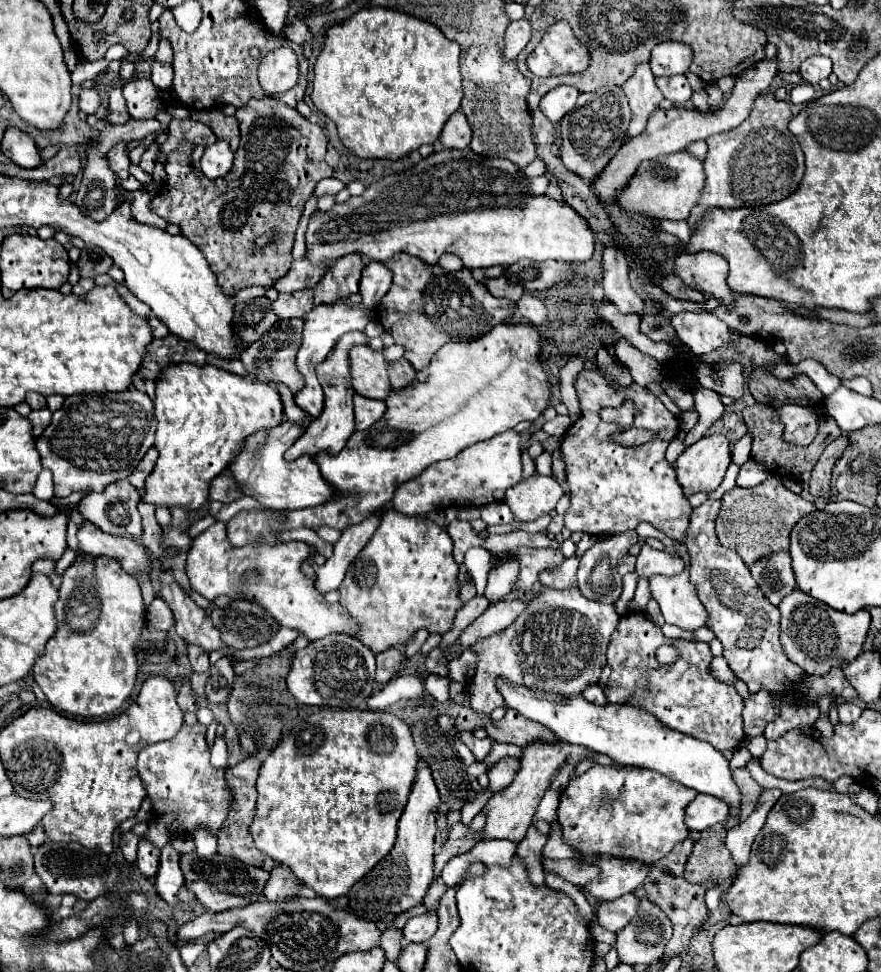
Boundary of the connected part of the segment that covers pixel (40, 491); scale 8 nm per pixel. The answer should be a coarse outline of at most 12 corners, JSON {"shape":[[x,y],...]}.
{"shape":[[51,471],[39,473],[33,495],[49,501],[53,497]]}

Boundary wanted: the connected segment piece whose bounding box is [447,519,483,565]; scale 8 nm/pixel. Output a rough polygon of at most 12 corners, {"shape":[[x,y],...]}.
{"shape":[[451,521],[447,533],[459,565],[471,547],[483,541],[467,521]]}

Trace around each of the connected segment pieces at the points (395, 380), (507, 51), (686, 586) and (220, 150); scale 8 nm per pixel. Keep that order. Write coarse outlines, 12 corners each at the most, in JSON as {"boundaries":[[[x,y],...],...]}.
{"boundaries":[[[407,359],[389,363],[389,379],[395,391],[415,379]],[[527,19],[511,21],[503,57],[513,61],[531,39]],[[689,571],[651,575],[649,587],[667,623],[705,625]],[[217,141],[201,157],[209,179],[225,177],[233,167],[229,143]]]}

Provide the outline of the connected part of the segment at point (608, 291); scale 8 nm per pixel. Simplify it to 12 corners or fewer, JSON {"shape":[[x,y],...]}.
{"shape":[[611,243],[603,251],[605,299],[619,311],[643,313],[629,285],[625,255]]}

